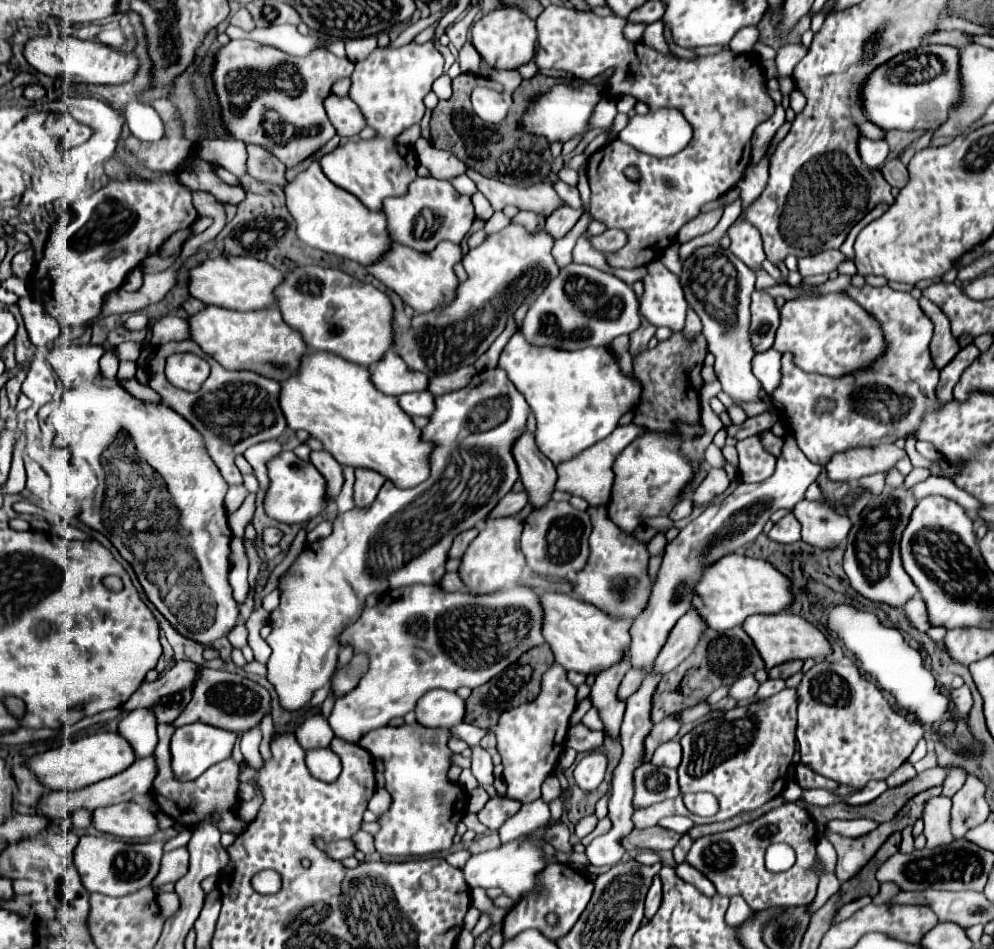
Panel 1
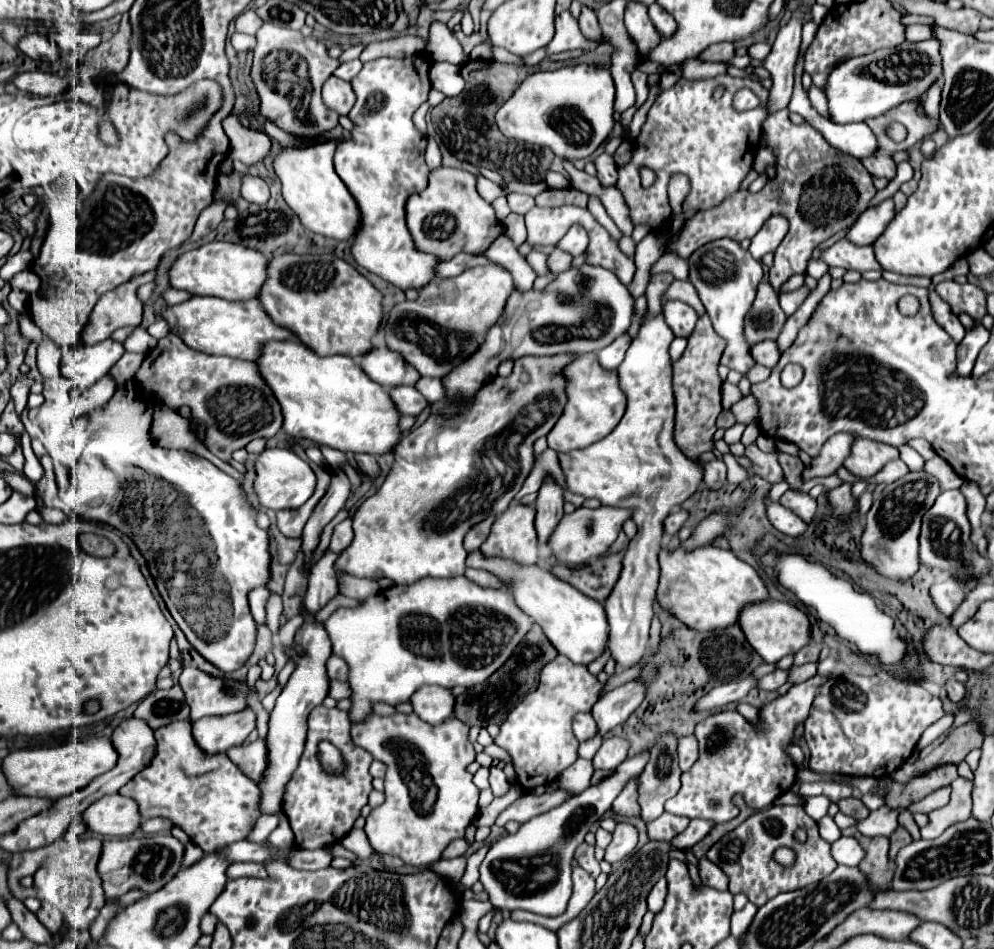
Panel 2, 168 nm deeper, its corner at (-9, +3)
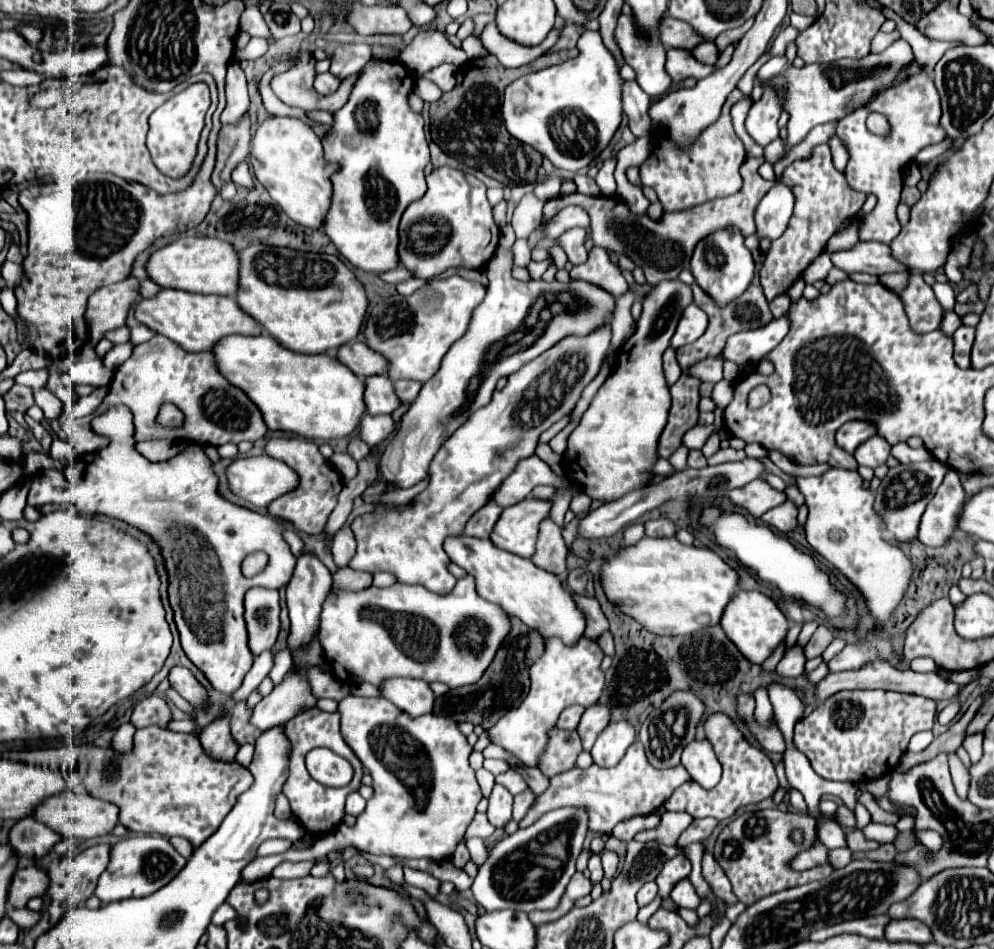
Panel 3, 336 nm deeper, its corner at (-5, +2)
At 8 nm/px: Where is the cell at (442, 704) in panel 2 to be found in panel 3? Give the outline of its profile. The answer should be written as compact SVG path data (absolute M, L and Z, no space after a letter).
M395 677L395 679L385 679L377 689L381 697L385 697L387 701L391 701L395 707L409 713L411 717L431 713L433 691L425 681Z

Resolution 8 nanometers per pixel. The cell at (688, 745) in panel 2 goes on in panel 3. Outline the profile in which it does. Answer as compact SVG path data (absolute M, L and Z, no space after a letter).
M693 741L687 745L681 763L691 773L693 781L697 781L703 789L715 787L721 779L721 763L717 761L709 741Z

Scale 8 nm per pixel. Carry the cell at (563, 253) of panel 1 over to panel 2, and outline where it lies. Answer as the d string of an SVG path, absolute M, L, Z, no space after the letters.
M555 248L551 254L549 254L549 268L553 274L559 274L559 272L565 272L571 268L571 262L573 262L573 256Z

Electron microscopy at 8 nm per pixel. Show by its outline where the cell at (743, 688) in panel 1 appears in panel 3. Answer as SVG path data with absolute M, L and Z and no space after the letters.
M795 643L785 651L775 673L779 677L799 677L805 671L805 661L807 659L805 659L805 653L803 653L803 645Z

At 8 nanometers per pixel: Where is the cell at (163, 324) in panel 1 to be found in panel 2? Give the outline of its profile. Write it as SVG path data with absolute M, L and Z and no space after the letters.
M159 320L159 322L151 324L151 326L147 328L147 332L149 332L153 338L163 338L163 336L167 336L167 334L171 332L171 328L169 328L169 324L167 324L165 320Z

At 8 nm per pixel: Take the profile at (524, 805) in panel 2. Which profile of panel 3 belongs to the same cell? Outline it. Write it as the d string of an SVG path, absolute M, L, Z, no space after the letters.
M635 741L615 767L607 769L593 763L587 769L573 767L567 773L559 773L551 777L547 791L529 809L527 817L519 823L519 827L529 827L537 819L541 819L545 813L559 807L583 807L589 815L591 831L611 833L613 827L625 819L631 819L635 815L655 813L671 797L671 793L687 781L691 781L691 775L687 773L683 765L677 765L673 769L655 769L643 751L643 745Z

